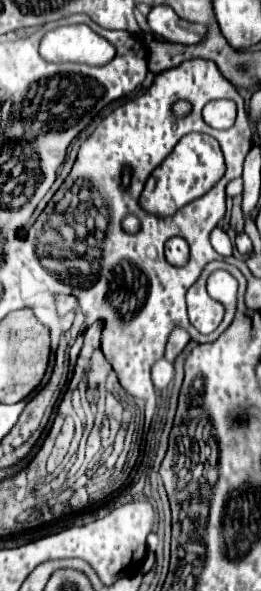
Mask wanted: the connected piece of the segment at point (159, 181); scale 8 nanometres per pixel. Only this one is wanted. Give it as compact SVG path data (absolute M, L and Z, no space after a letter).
M198 132L184 135L178 141L176 149L148 177L144 191L140 195L140 207L146 213L152 213L156 217L174 215L186 203L190 203L192 199L210 191L214 187L214 183L224 175L224 169L226 169L224 157L222 157L222 151L220 151L220 145L216 139Z

